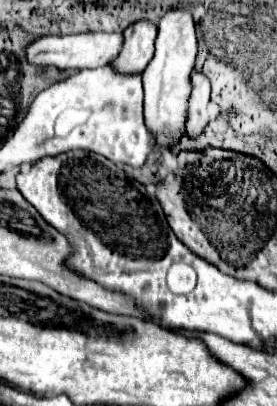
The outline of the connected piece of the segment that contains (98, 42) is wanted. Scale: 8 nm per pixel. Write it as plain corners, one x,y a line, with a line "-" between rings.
86,32
86,34
68,34
68,36
40,36
34,42
26,44
24,54
32,66
56,66
60,70
82,70
82,68
98,68
106,66
122,46
122,34
106,34
106,32

